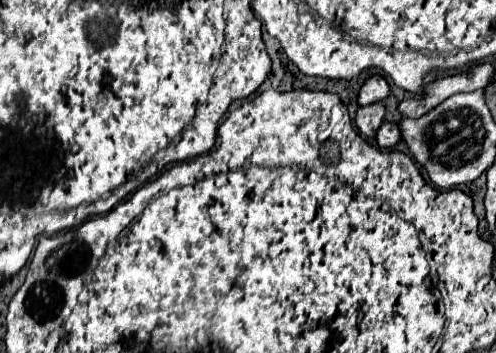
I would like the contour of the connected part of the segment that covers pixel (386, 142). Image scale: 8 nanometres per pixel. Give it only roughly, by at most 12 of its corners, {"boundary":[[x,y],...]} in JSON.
{"boundary":[[383,122],[375,134],[381,148],[391,148],[401,134],[397,124]]}

